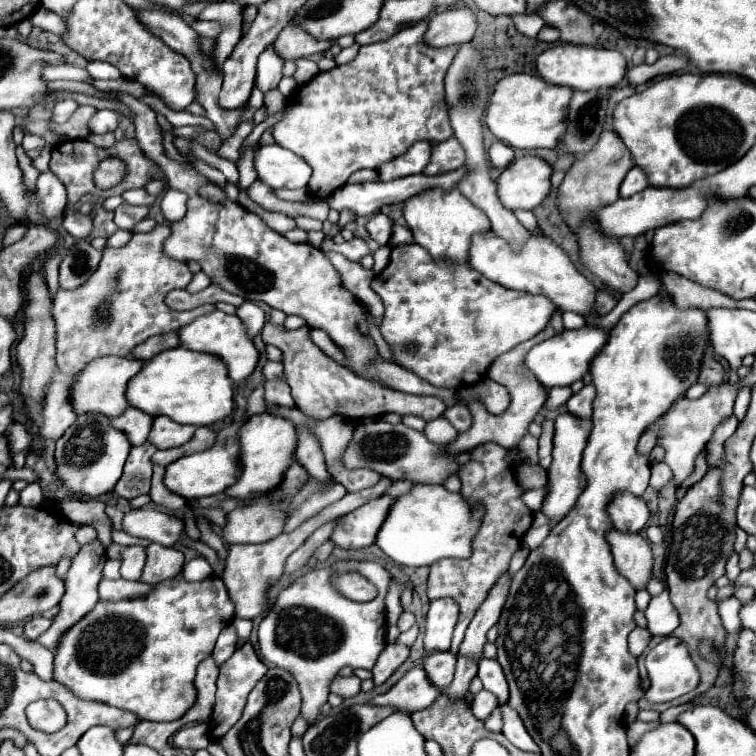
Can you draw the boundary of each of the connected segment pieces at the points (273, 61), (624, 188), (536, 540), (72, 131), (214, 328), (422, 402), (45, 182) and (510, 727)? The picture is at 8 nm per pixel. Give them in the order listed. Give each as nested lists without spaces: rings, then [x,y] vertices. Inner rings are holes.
[[[269,45],[261,57],[259,57],[259,63],[257,63],[257,85],[259,89],[265,93],[273,87],[279,85],[281,77],[283,77],[283,59],[277,57],[277,51],[273,45]]]
[[[633,167],[633,169],[625,175],[625,179],[623,179],[621,187],[619,187],[619,197],[631,197],[631,195],[643,191],[645,187],[647,187],[647,177],[645,177],[645,173],[643,173],[639,167]]]
[[[543,525],[543,527],[531,527],[531,529],[527,531],[527,535],[525,535],[527,547],[529,547],[529,549],[537,549],[537,547],[543,543],[543,539],[549,535],[549,531],[551,531],[549,525]]]
[[[81,105],[67,123],[63,125],[57,125],[57,123],[51,123],[49,129],[57,135],[67,135],[69,139],[85,139],[89,135],[87,131],[87,123],[89,119],[93,117],[95,113],[95,107],[89,107],[89,105]]]
[[[213,311],[211,315],[199,317],[193,323],[185,325],[179,329],[179,337],[181,337],[181,345],[193,351],[203,351],[203,353],[213,353],[217,357],[223,359],[223,363],[229,369],[229,377],[231,381],[243,381],[247,379],[259,361],[259,351],[253,343],[253,339],[247,335],[245,325],[241,323],[241,319],[237,315],[225,315],[221,311]]]
[[[265,323],[263,341],[283,351],[285,377],[291,387],[291,395],[295,399],[297,409],[301,409],[309,417],[327,419],[333,415],[341,415],[347,419],[359,419],[359,417],[381,417],[385,413],[397,413],[397,415],[417,415],[423,417],[425,421],[433,421],[447,409],[445,401],[439,397],[419,397],[419,395],[401,393],[383,387],[379,383],[367,381],[357,373],[353,373],[351,369],[341,367],[311,341],[309,327],[287,331],[273,323]]]
[[[45,171],[37,179],[35,199],[39,201],[39,207],[45,215],[61,215],[67,205],[65,187],[59,183],[59,179],[51,171]]]
[[[509,703],[501,705],[501,715],[503,715],[503,735],[519,749],[523,751],[537,751],[539,753],[539,747],[537,743],[533,743],[533,739],[529,737],[529,733],[525,731],[525,725],[521,723],[521,717],[517,715],[517,711],[513,711],[509,707]]]

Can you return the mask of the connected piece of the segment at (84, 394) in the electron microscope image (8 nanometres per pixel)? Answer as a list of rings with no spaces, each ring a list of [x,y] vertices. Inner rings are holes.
[[[105,357],[105,359],[95,359],[93,363],[89,363],[79,375],[77,381],[71,389],[71,401],[77,413],[103,413],[107,417],[117,417],[127,409],[127,383],[133,379],[133,375],[137,375],[141,371],[143,363],[141,359],[133,359],[133,357]]]

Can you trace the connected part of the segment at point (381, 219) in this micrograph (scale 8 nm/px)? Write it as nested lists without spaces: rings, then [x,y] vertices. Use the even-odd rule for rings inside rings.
[[[377,213],[377,215],[373,215],[369,219],[369,223],[367,223],[365,229],[367,229],[369,237],[375,239],[379,245],[387,245],[389,239],[391,239],[391,225],[393,225],[393,221],[387,215]]]

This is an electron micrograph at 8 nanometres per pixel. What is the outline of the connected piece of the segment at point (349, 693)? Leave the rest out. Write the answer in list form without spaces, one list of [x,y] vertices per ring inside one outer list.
[[[353,675],[353,677],[335,677],[333,679],[333,683],[329,685],[329,691],[331,693],[337,693],[339,697],[353,697],[353,695],[357,695],[359,691],[361,691],[361,681]]]

